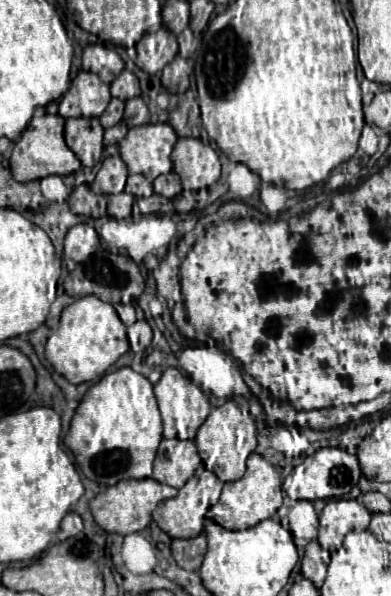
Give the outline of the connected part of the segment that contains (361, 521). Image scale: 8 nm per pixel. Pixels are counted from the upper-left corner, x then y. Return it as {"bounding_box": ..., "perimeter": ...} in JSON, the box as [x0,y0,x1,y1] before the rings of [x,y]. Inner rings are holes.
{"bounding_box":[318,500,370,550],"perimeter":[[[328,500],[320,514],[318,542],[324,550],[342,548],[342,540],[352,530],[366,530],[370,512],[358,500]]]}

